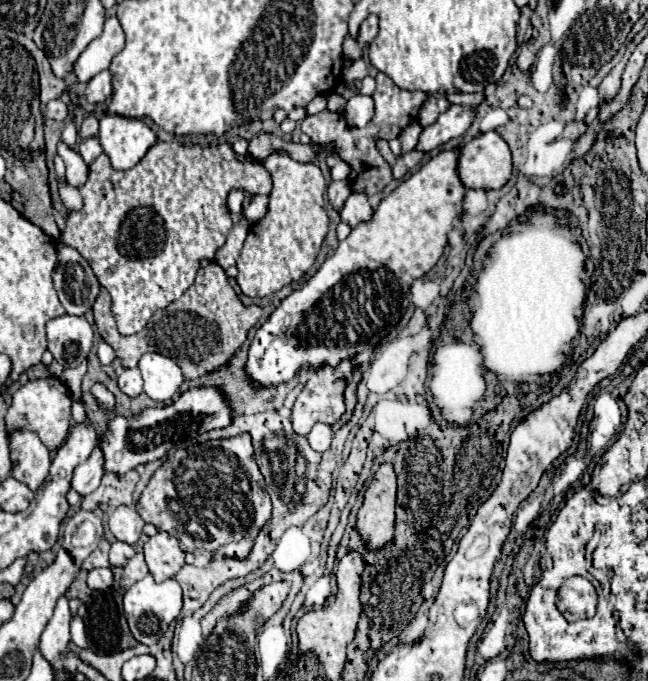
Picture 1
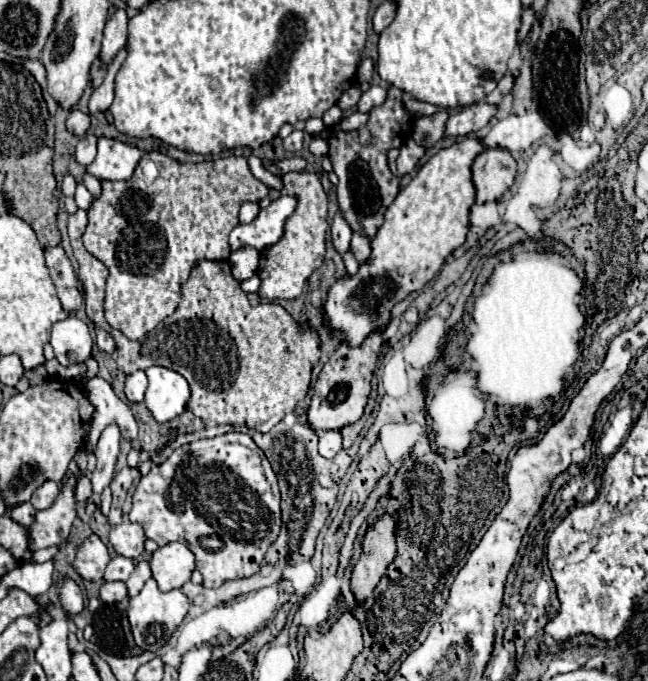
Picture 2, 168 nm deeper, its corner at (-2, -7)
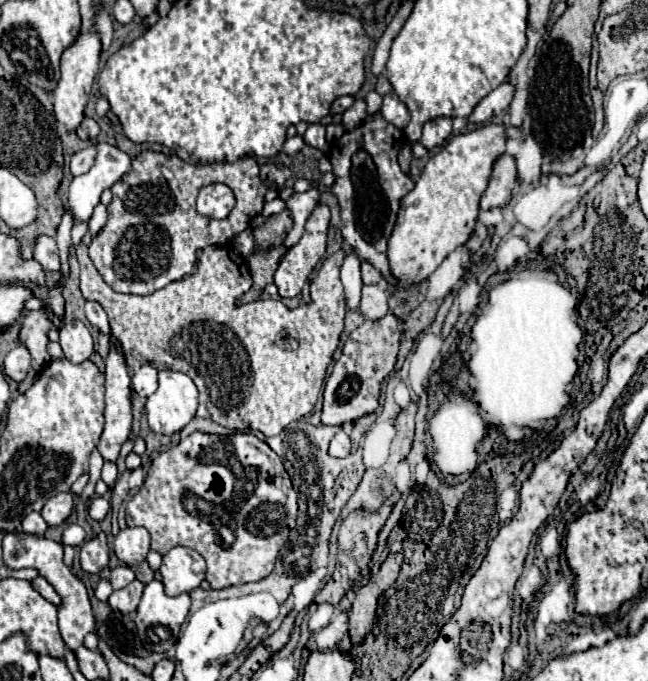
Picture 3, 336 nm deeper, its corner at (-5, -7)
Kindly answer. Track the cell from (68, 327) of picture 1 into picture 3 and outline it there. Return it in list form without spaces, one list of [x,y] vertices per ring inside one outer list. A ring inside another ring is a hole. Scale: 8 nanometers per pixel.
[[[77,319],[59,329],[59,345],[71,363],[83,363],[93,353],[93,337],[83,321]]]

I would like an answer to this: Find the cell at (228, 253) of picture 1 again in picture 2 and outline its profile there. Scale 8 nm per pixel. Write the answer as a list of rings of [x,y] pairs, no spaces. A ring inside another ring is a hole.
[[[242,247],[242,249],[234,251],[234,253],[230,255],[232,275],[234,275],[238,281],[244,281],[244,279],[254,277],[254,273],[256,273],[256,269],[258,269],[258,259],[260,259],[260,253],[258,253],[254,247]]]

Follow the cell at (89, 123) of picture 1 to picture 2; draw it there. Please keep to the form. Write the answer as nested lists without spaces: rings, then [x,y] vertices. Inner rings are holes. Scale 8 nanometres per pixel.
[[[84,135],[80,139],[80,143],[76,145],[76,153],[74,153],[74,159],[82,165],[82,167],[88,167],[94,157],[96,157],[96,141],[98,137],[96,135]]]

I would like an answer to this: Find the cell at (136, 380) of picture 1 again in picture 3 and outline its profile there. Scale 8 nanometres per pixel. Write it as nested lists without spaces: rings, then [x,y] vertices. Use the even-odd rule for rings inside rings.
[[[143,365],[131,379],[133,391],[139,397],[149,397],[155,389],[157,389],[157,369],[153,369],[151,365]]]

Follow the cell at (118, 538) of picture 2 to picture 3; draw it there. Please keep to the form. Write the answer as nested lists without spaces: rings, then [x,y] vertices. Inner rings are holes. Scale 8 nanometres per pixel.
[[[127,527],[115,535],[113,551],[121,563],[135,567],[145,561],[149,553],[149,531],[145,527]]]

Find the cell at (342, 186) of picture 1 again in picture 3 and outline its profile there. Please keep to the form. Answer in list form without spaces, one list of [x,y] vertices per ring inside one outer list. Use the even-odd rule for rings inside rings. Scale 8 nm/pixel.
[[[345,245],[345,259],[341,265],[341,281],[345,287],[347,305],[351,309],[357,309],[363,281],[361,281],[361,273],[359,273],[359,257],[353,251],[353,247],[349,247],[349,245]]]

